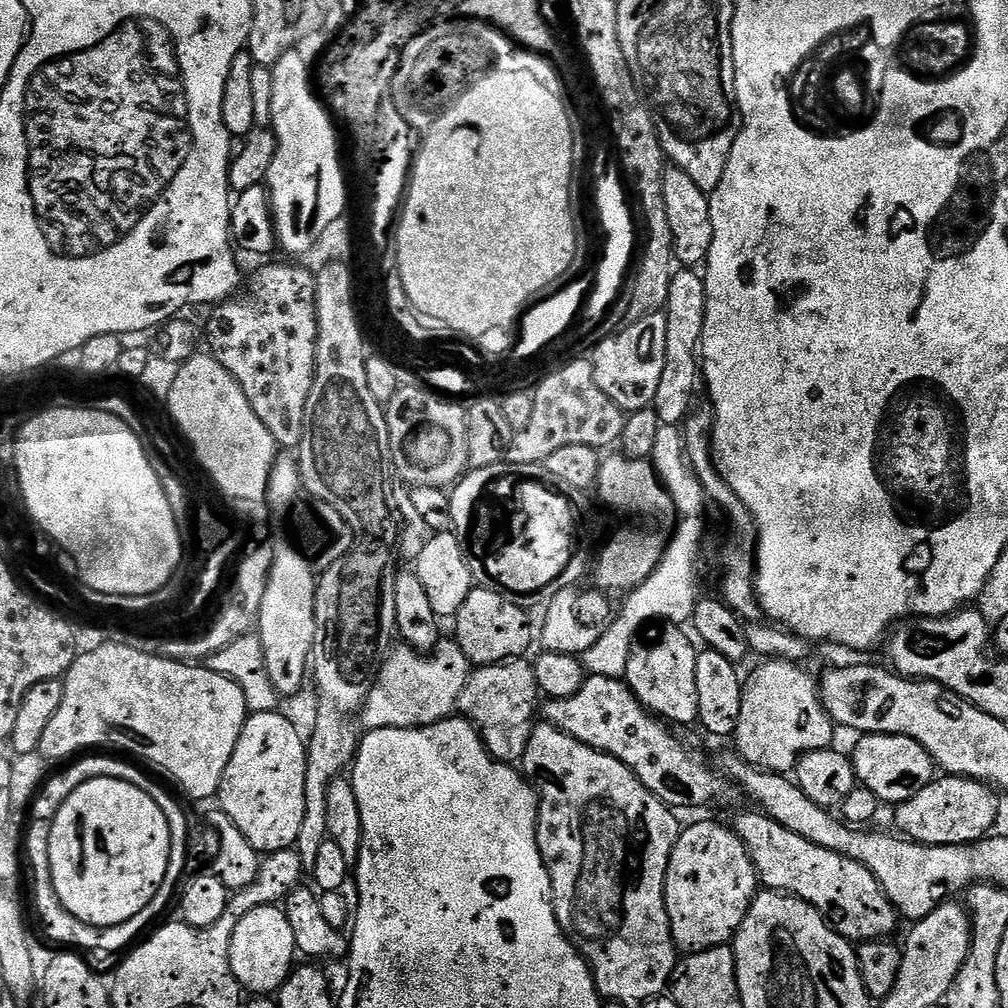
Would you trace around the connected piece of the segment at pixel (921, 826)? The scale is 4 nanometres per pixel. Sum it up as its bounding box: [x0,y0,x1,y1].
[895,774,1001,844]

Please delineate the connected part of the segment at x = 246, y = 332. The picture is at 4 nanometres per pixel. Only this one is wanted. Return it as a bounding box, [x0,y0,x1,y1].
[208,263,316,450]

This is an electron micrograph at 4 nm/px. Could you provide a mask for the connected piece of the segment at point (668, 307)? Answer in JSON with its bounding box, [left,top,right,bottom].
[654,270,706,425]

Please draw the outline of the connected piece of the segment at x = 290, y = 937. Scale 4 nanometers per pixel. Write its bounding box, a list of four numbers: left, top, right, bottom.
[230,904,297,993]

